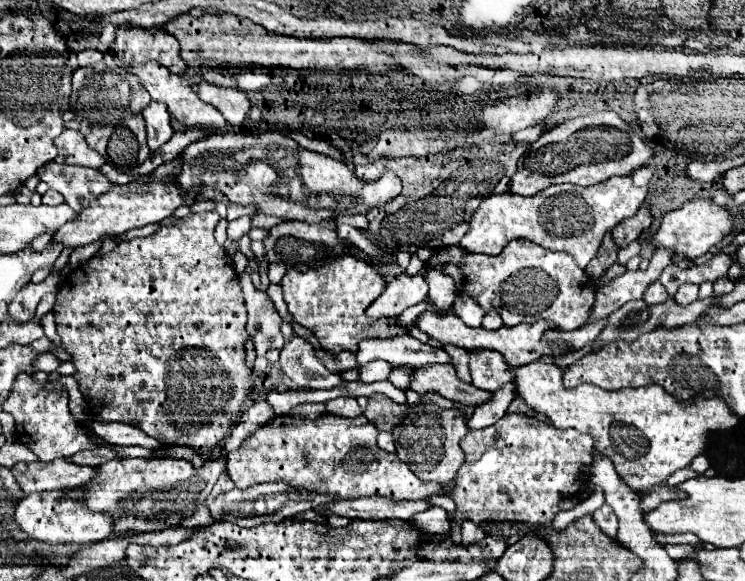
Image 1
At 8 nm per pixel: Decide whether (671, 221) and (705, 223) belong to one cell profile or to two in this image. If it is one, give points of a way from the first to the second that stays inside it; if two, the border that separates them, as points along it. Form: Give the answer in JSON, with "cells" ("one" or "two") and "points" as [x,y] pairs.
{"cells":"one","points":[[688,222]]}

